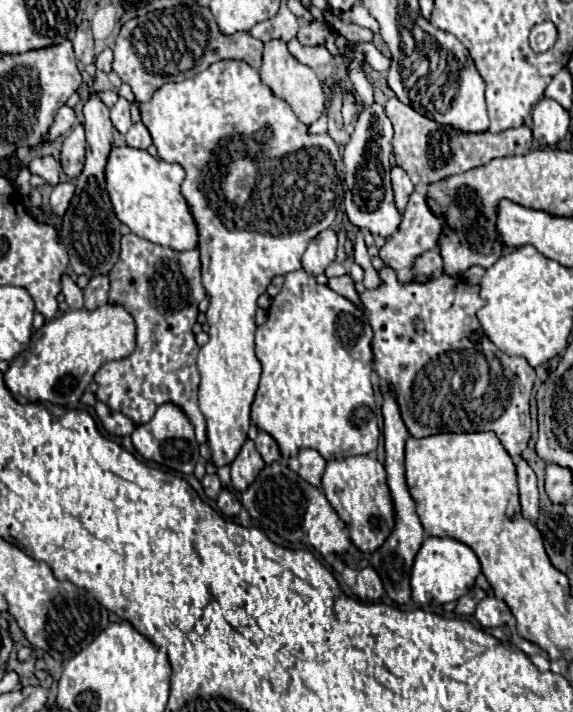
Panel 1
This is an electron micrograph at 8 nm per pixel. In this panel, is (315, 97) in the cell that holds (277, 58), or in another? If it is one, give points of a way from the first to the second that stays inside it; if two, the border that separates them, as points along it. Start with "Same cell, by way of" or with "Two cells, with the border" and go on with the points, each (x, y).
Same cell, by way of (303, 92)

